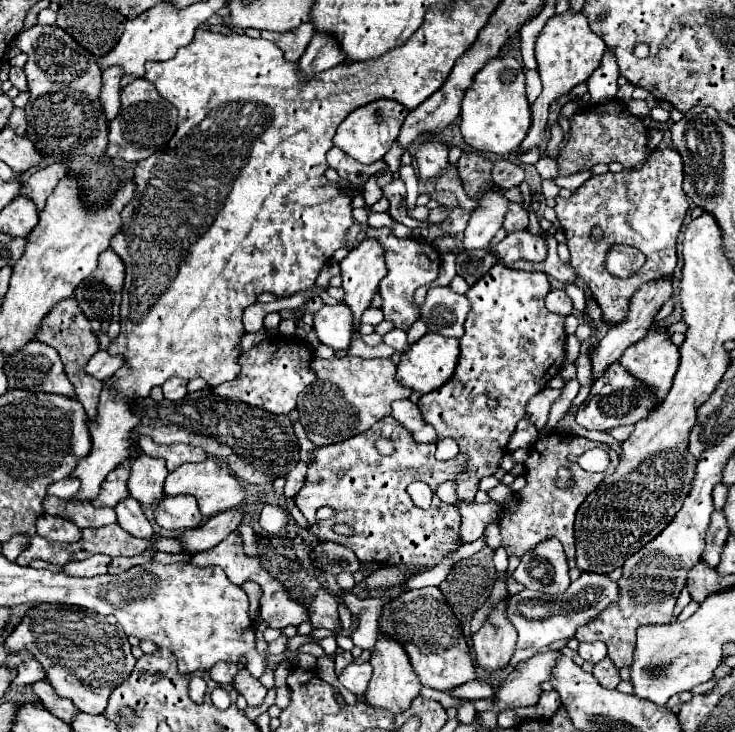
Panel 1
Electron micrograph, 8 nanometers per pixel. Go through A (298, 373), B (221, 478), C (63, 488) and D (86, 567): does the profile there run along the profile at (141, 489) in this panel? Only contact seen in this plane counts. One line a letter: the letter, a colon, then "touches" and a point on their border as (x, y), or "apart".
A: apart
B: touches (164, 483)
C: apart
D: apart

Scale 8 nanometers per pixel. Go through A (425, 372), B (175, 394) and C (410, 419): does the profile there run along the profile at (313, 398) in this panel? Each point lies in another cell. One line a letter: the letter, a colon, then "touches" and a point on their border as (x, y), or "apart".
A: touches (399, 382)
B: apart
C: touches (395, 400)

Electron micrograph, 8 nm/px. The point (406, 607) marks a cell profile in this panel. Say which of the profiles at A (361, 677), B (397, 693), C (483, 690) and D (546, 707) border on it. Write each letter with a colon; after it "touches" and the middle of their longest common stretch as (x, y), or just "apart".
A: apart
B: touches (406, 654)
C: touches (461, 684)
D: apart

